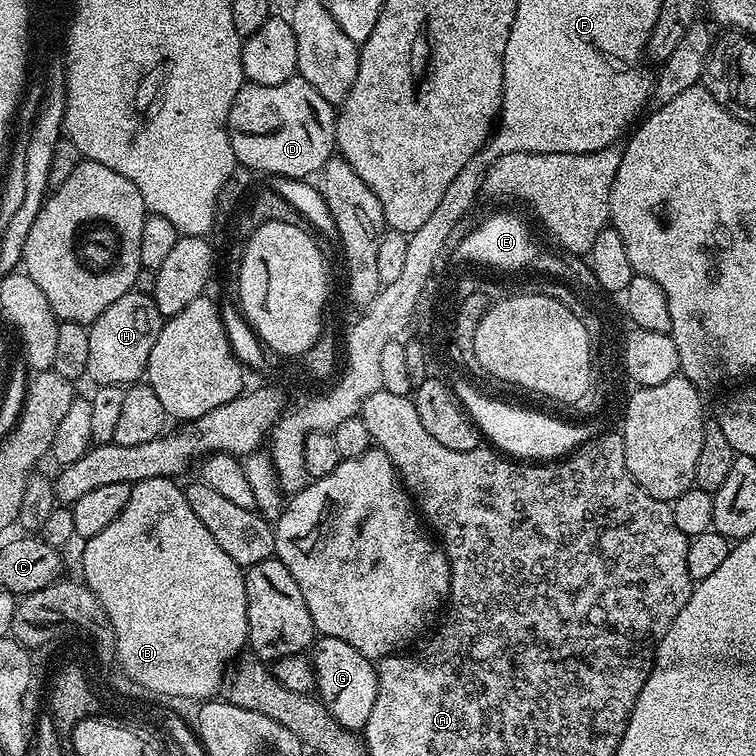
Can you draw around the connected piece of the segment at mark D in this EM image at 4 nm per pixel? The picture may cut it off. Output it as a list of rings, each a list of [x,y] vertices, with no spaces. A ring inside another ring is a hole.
[[[298,74],[286,82],[278,82],[278,86],[245,82],[228,115],[228,137],[236,163],[254,174],[265,172],[268,178],[315,177],[336,152],[337,115],[337,109]]]

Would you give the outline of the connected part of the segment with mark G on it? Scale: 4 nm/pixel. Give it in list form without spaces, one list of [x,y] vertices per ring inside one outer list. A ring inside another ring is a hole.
[[[320,636],[310,649],[312,666],[316,671],[316,691],[321,704],[328,708],[328,712],[339,724],[353,730],[363,730],[370,718],[370,710],[374,710],[374,698],[378,694],[378,678],[376,664],[365,658],[361,652],[354,650],[350,642],[342,642],[342,638]]]

